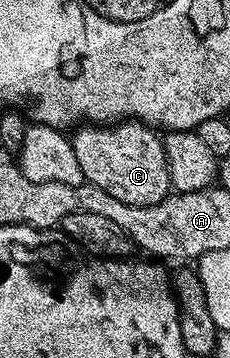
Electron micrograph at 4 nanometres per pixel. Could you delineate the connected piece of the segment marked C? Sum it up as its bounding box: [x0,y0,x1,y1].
[71,120,170,206]

